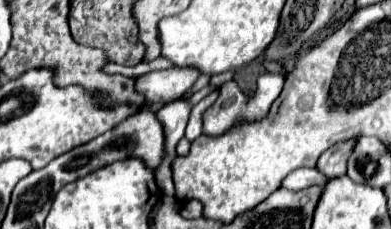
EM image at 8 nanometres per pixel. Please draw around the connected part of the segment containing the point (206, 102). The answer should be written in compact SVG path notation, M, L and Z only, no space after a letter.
M219 89L211 91L205 99L201 99L201 101L191 109L189 125L187 125L187 131L185 131L185 137L187 137L189 141L195 141L195 139L201 135L201 129L203 129L203 113L215 103L217 97L219 97Z

